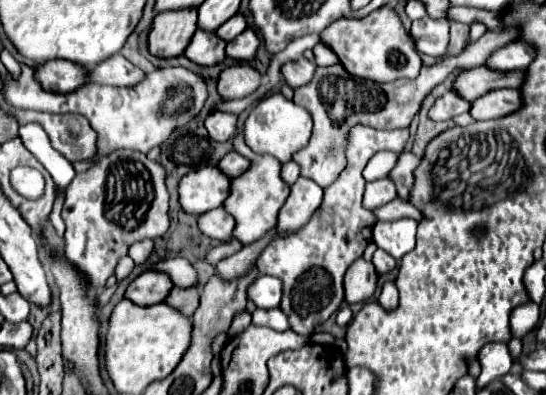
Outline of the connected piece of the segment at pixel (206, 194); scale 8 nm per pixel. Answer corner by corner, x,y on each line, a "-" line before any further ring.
202,167
182,177
178,193
180,205
186,213
202,215
210,209
222,207
230,193
230,177
218,167

